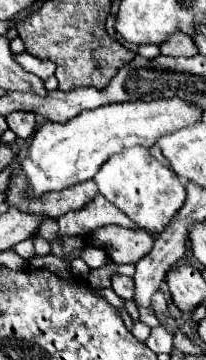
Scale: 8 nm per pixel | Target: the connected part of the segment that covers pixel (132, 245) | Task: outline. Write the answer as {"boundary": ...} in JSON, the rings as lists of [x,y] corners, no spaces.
{"boundary":[[[109,224],[93,230],[87,242],[91,246],[105,248],[115,264],[137,264],[137,260],[141,260],[153,248],[155,236],[145,230],[131,230]]]}

